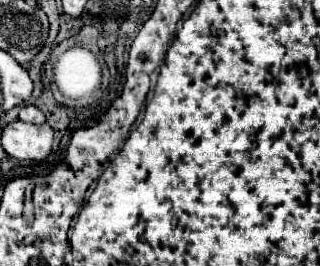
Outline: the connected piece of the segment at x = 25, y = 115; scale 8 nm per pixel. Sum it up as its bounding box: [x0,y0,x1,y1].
[20,104,46,124]

